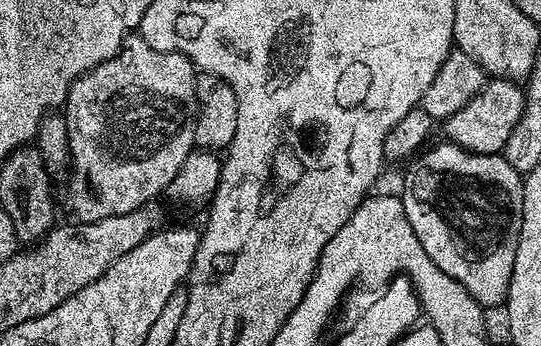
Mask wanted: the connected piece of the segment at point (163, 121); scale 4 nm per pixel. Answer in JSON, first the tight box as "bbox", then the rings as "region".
{"bbox":[62,34,198,224],"region":[[[133,34],[127,36],[116,55],[84,72],[70,86],[62,105],[68,131],[68,154],[72,177],[68,180],[68,208],[81,224],[114,218],[147,205],[156,195],[167,193],[174,174],[186,162],[196,144],[196,77],[198,69],[180,52],[159,52]]]}

